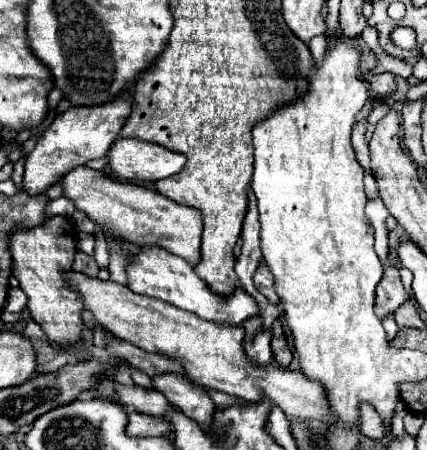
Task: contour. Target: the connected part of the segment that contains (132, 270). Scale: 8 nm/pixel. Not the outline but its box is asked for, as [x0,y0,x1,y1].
[126,246,258,324]

